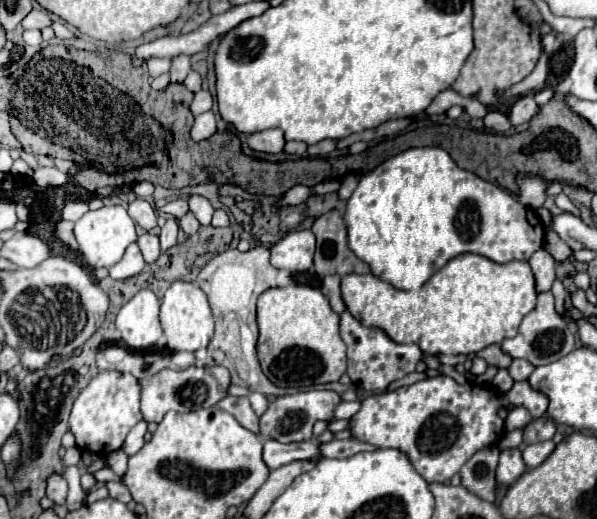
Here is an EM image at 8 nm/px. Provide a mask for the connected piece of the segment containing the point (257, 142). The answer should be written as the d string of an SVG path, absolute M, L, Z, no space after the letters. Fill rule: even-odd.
M267 129L267 131L251 133L247 141L253 151L263 151L263 153L281 153L285 145L285 137L281 129Z

